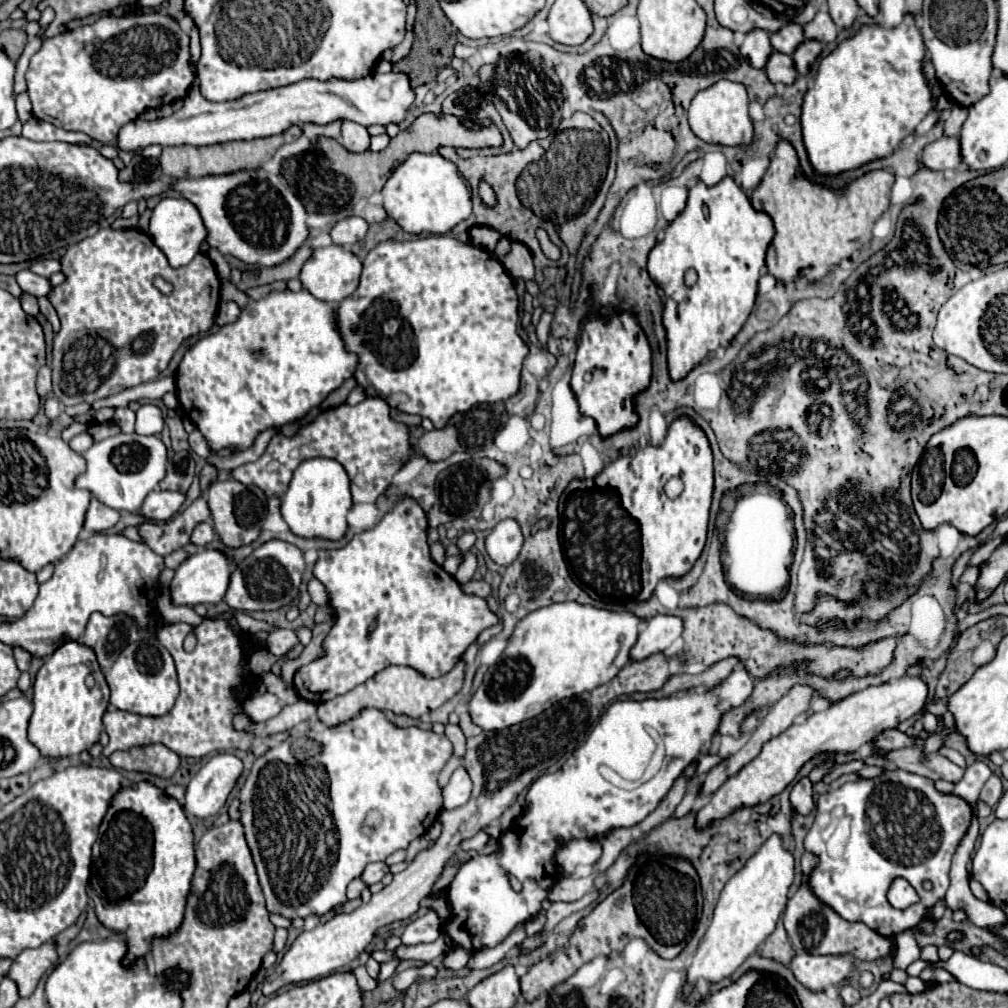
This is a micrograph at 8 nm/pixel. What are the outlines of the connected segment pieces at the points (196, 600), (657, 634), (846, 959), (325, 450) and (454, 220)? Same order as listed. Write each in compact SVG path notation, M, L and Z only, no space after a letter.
M199 550L197 554L189 556L177 570L171 580L171 604L173 606L197 606L197 604L217 604L223 600L229 576L233 572L231 562L219 550Z
M657 614L647 620L645 630L639 634L637 644L631 650L633 660L643 660L651 654L665 652L683 632L683 620L671 614Z
M799 954L791 962L791 970L795 972L797 980L813 990L825 990L827 986L837 986L853 972L855 958L851 954Z
M371 396L355 406L341 404L337 408L325 410L321 416L317 416L317 420L303 426L291 438L283 434L273 436L263 456L251 464L235 468L233 478L241 484L257 484L267 496L283 496L295 468L303 460L311 456L329 456L347 470L351 478L353 502L375 502L387 490L391 476L401 470L411 454L413 450L409 446L407 426L389 416L389 408L385 406L383 398Z
M411 154L387 178L383 190L383 208L409 234L447 234L453 226L471 214L471 190L457 166L441 154Z

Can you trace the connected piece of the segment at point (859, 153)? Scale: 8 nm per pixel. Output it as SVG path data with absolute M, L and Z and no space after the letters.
M905 14L903 22L895 28L883 28L879 24L863 24L851 38L845 38L841 40L835 50L821 60L819 64L819 72L817 72L817 78L811 86L811 90L807 90L805 94L805 102L803 102L803 114L801 114L801 126L803 126L803 142L805 142L805 148L807 148L807 154L809 154L809 160L813 164L813 168L823 174L823 176L833 176L833 174L839 174L839 172L845 172L845 170L853 170L853 168L859 168L875 158L883 158L883 156L889 156L905 136L913 134L915 126L925 118L925 114L933 108L933 94L931 94L931 86L923 74L923 58L927 56L927 50L925 50L925 44L923 44L923 38L921 38L921 32L919 28L915 26L915 16L913 14Z

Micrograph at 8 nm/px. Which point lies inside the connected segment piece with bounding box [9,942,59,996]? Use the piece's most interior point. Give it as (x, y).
(28, 967)

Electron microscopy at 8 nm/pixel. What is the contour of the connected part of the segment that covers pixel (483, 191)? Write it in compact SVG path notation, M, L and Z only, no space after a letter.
M479 180L479 188L477 188L477 192L479 192L481 202L483 202L487 208L497 206L497 194L495 194L495 190L493 190L493 186L491 186L489 182Z

